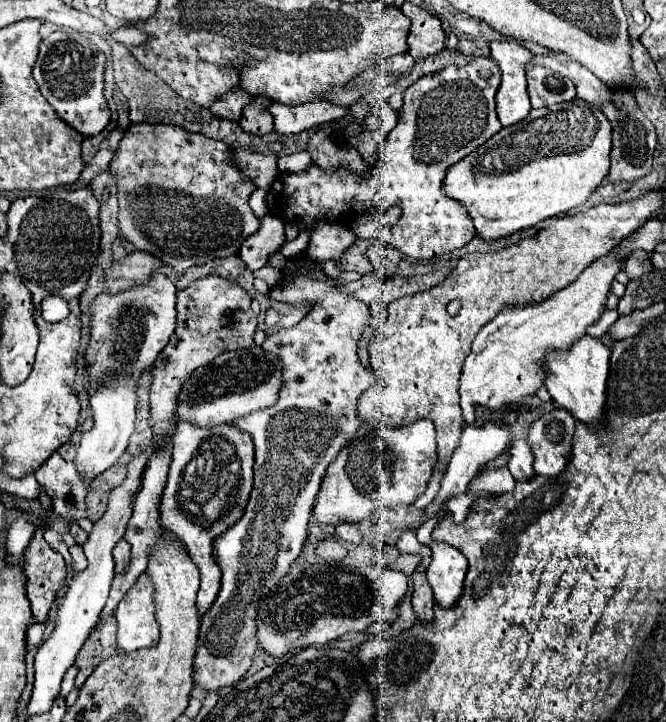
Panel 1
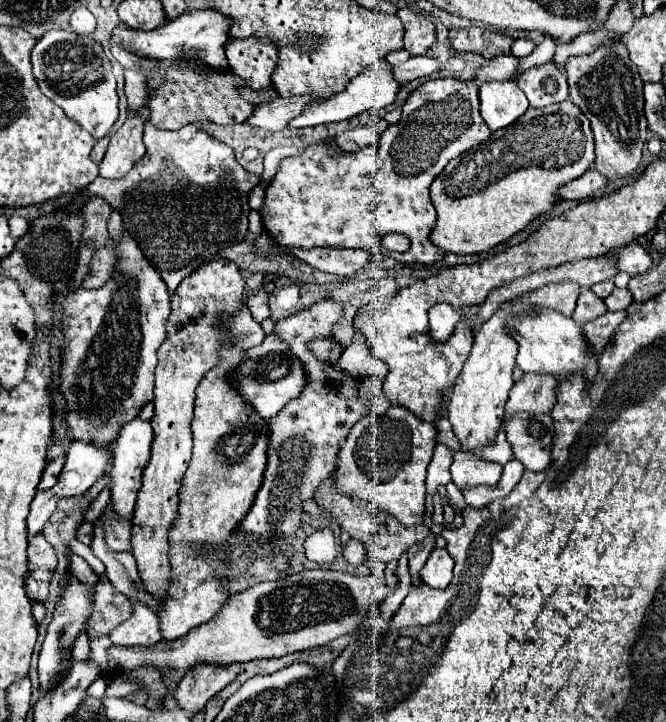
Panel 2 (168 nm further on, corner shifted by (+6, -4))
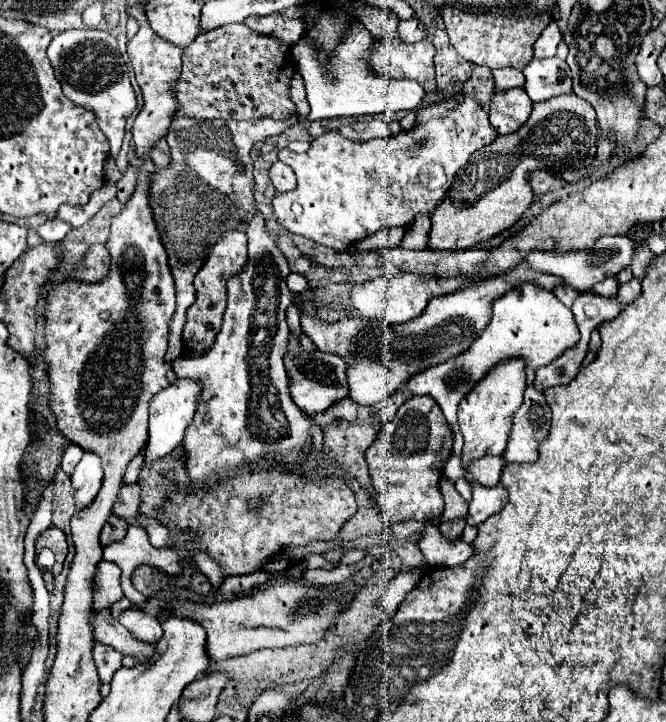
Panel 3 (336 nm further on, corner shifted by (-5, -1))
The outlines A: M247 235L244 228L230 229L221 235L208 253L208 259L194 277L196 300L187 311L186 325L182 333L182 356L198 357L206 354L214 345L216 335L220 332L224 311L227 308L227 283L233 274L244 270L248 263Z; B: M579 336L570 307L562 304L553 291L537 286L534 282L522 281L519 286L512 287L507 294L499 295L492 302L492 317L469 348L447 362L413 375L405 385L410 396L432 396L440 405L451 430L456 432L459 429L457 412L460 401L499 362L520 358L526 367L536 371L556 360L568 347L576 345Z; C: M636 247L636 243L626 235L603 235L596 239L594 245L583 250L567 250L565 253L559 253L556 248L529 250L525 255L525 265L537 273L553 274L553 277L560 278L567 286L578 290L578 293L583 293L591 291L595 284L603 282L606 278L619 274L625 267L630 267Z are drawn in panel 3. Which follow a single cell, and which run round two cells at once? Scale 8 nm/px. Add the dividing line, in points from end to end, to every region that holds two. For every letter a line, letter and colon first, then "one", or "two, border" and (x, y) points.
A: one
B: one
C: one

